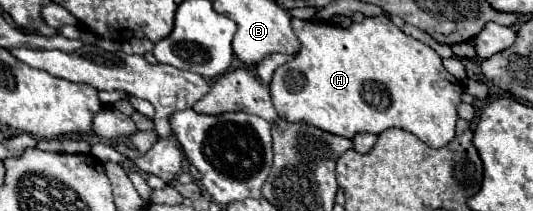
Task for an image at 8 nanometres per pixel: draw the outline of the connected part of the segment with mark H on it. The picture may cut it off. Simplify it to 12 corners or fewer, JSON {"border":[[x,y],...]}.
{"border":[[385,16],[299,18],[269,84],[343,138],[455,138],[463,86]]}

